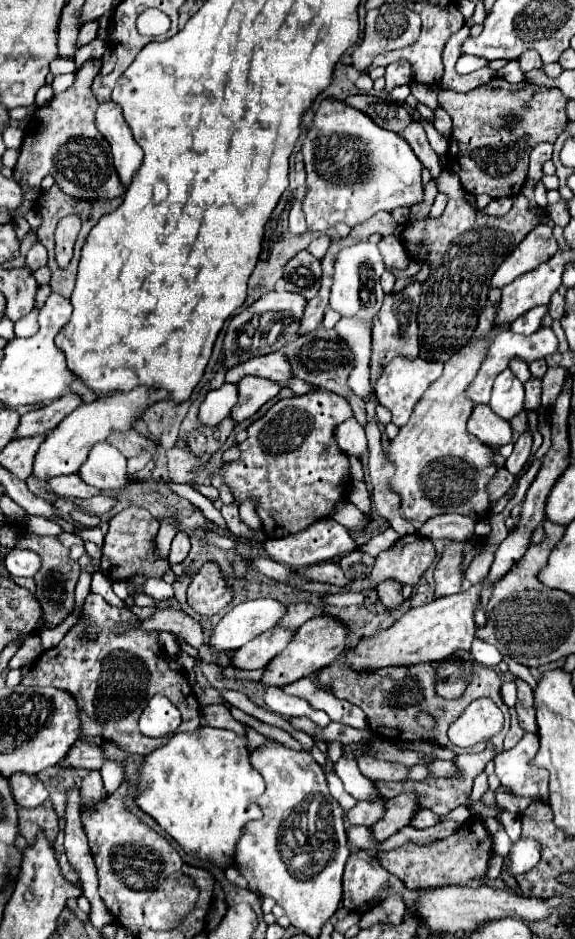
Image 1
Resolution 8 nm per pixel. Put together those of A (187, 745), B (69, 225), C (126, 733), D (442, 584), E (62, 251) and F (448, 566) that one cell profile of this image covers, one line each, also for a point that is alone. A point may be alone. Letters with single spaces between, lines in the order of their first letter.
A
B E
C
D F

